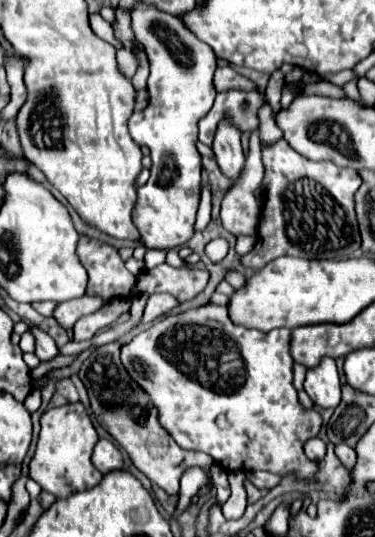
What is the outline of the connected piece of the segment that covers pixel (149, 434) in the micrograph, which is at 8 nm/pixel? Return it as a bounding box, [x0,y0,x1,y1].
[84,342,214,494]

